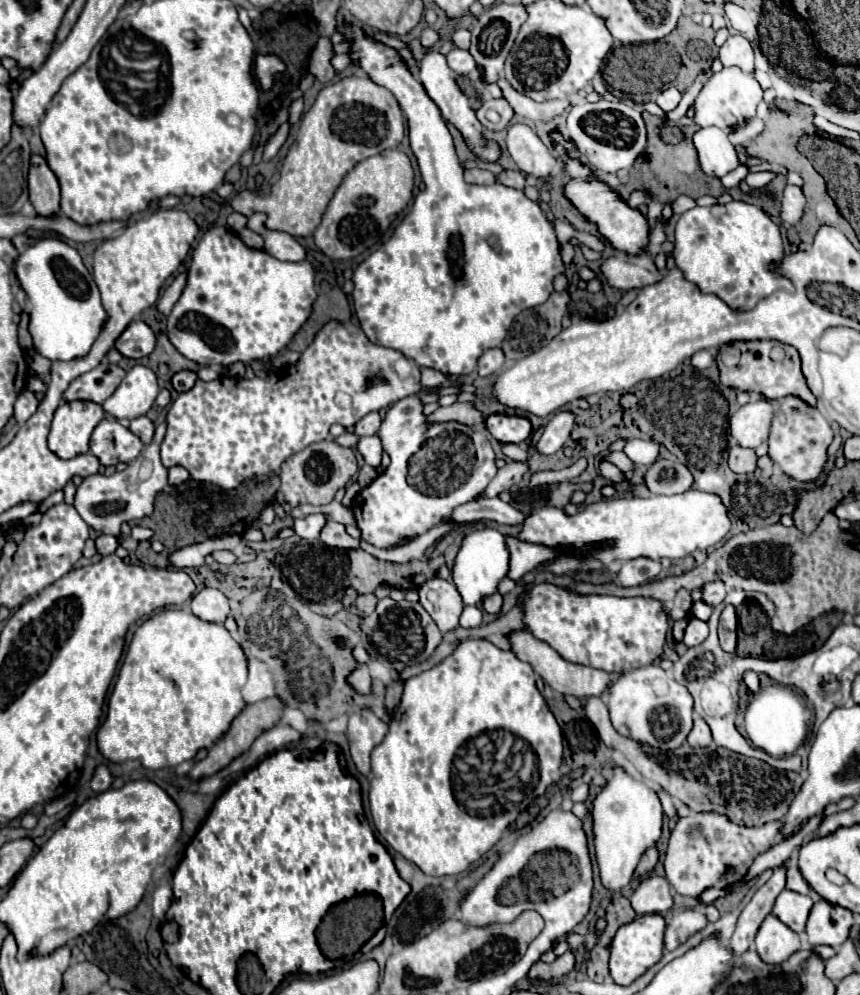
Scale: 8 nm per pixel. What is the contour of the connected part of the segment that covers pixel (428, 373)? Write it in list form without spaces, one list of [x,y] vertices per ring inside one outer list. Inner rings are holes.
[[[422,368],[422,384],[426,388],[436,388],[436,386],[446,386],[448,384],[448,378],[438,372],[438,370],[432,370],[432,368]]]

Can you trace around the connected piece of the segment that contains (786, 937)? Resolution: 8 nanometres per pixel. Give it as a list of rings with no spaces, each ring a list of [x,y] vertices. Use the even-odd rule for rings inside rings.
[[[768,916],[756,934],[756,952],[766,964],[782,964],[800,950],[800,938],[776,916]]]

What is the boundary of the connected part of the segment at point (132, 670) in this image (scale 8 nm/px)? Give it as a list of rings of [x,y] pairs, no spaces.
[[[162,610],[144,620],[134,632],[108,700],[106,720],[96,734],[98,750],[112,762],[122,764],[138,760],[150,770],[174,768],[180,762],[190,760],[200,748],[210,748],[242,712],[242,686],[246,684],[246,676],[246,656],[224,624],[204,622],[184,610]]]

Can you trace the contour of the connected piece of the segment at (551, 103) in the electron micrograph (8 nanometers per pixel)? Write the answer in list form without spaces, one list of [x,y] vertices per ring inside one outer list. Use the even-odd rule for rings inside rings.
[[[500,74],[498,82],[496,82],[504,94],[504,98],[510,102],[510,106],[514,108],[514,112],[524,118],[524,120],[530,120],[530,122],[536,122],[536,120],[552,120],[556,114],[560,114],[562,106],[558,100],[546,100],[546,102],[536,102],[524,94],[520,94],[518,90],[514,90],[510,86],[510,82]]]

